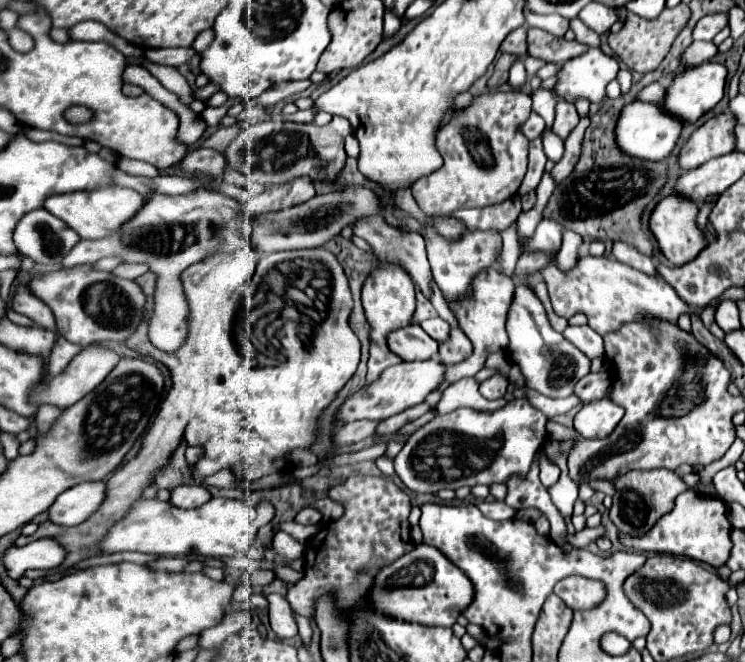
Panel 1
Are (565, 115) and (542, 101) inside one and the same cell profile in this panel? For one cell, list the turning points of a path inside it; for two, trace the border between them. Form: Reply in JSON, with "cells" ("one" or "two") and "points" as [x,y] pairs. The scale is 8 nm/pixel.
{"cells":"two","points":[[552,128],[553,122],[555,121],[555,108],[557,105],[557,101],[555,100],[555,98],[553,98],[553,93]]}

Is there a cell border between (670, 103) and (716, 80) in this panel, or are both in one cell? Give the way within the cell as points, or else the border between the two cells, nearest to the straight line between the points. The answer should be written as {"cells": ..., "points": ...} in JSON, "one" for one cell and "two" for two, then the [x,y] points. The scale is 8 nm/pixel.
{"cells":"one","points":[[693,96]]}

